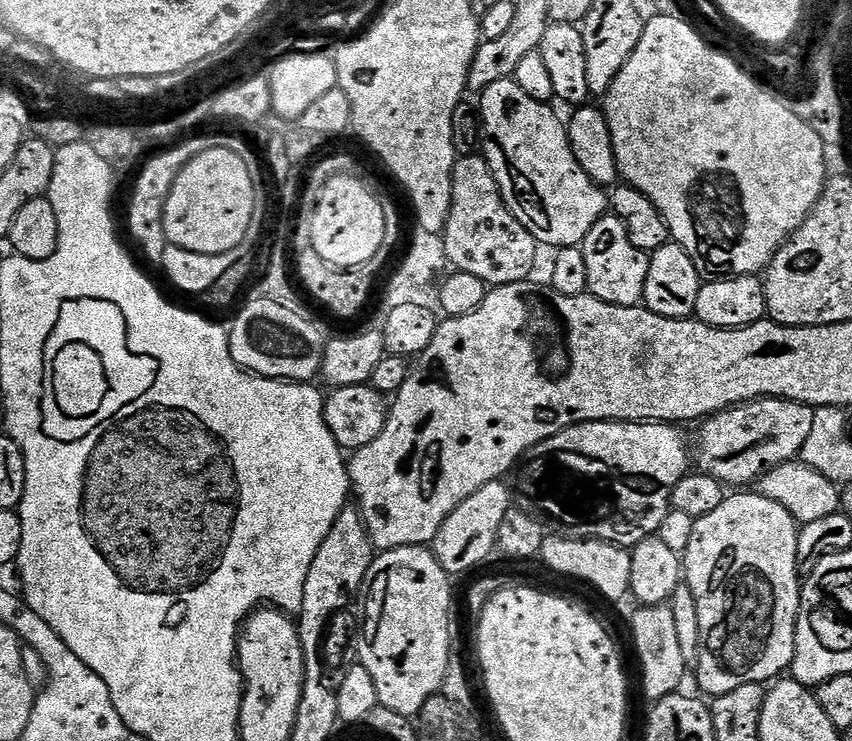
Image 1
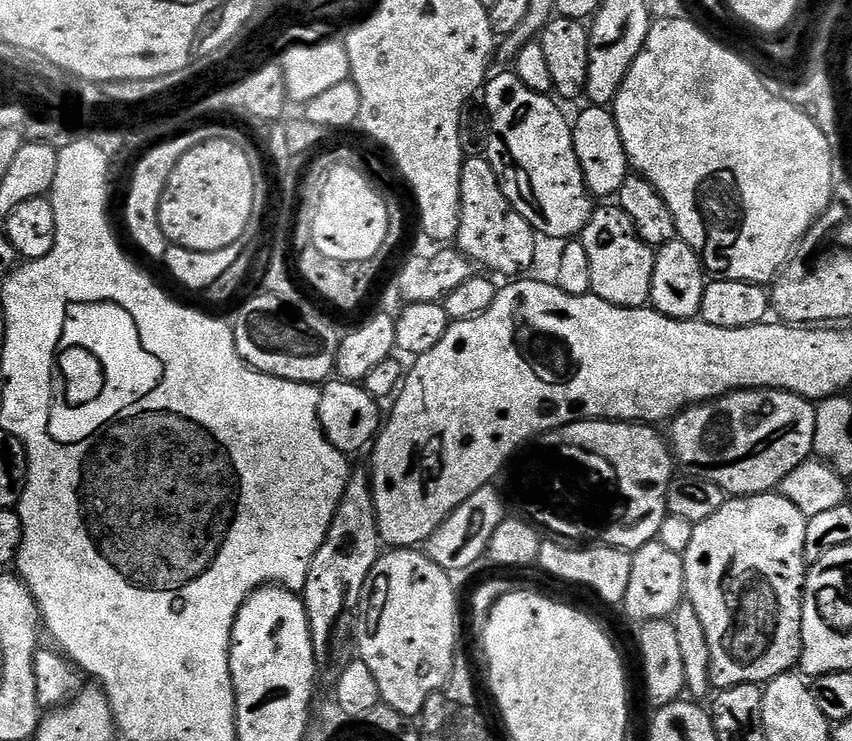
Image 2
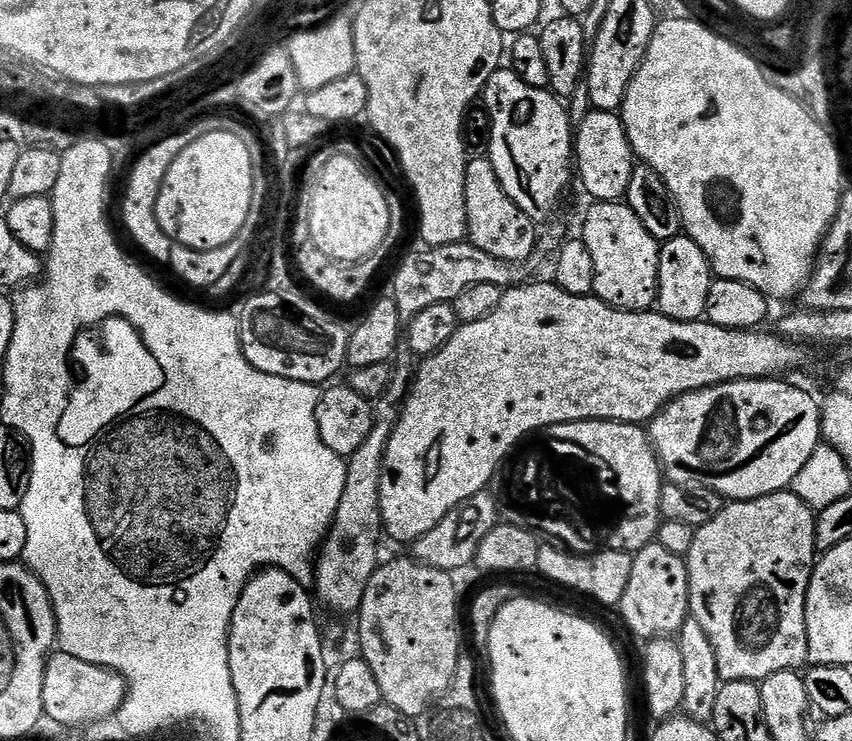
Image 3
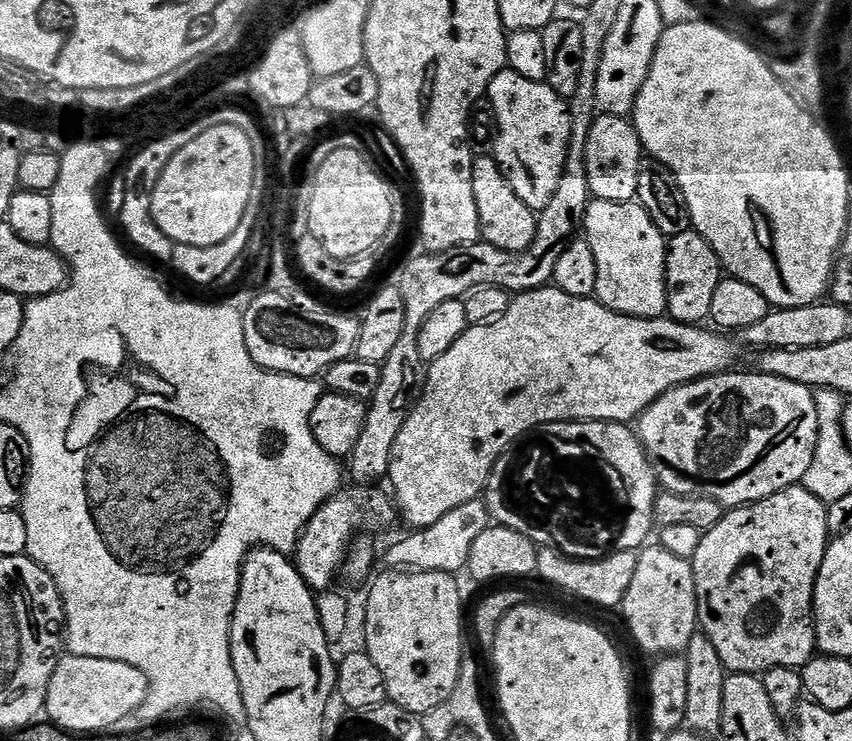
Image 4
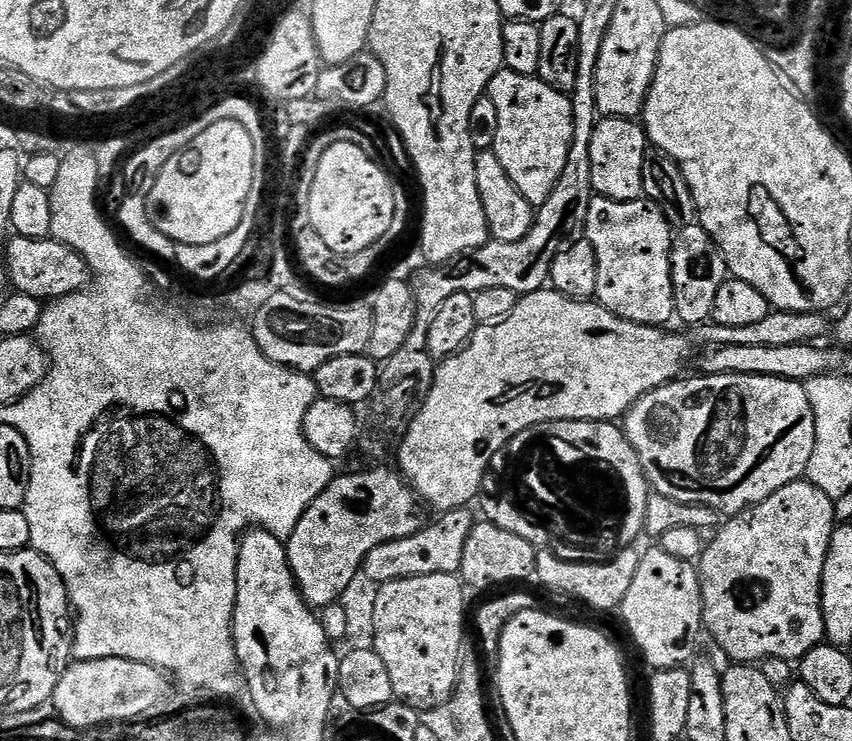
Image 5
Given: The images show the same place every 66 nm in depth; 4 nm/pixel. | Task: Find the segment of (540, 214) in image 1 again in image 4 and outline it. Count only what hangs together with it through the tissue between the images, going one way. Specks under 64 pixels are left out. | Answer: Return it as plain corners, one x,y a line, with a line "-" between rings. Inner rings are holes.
505,70
497,74
490,82
486,98
492,103
494,114
498,118
498,138
494,155
500,168
506,174
510,186
514,186
514,194
530,206
537,214
550,206
550,198
558,190
558,182
564,177
564,164
568,161
568,143
572,137
572,115
568,112
565,97
558,95
546,82
530,82
530,78
522,78
522,74
514,74

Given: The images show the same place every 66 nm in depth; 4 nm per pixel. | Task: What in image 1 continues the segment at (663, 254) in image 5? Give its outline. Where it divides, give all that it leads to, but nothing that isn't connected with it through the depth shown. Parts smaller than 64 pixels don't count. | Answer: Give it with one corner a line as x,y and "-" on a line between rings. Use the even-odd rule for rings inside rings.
605,214
586,234
583,245
586,258
586,278
588,292
597,296
602,302
610,302
614,306
637,307
643,301
646,290
646,270
650,270
649,253
638,250
634,242
630,242
630,234
626,234
626,226
618,217

